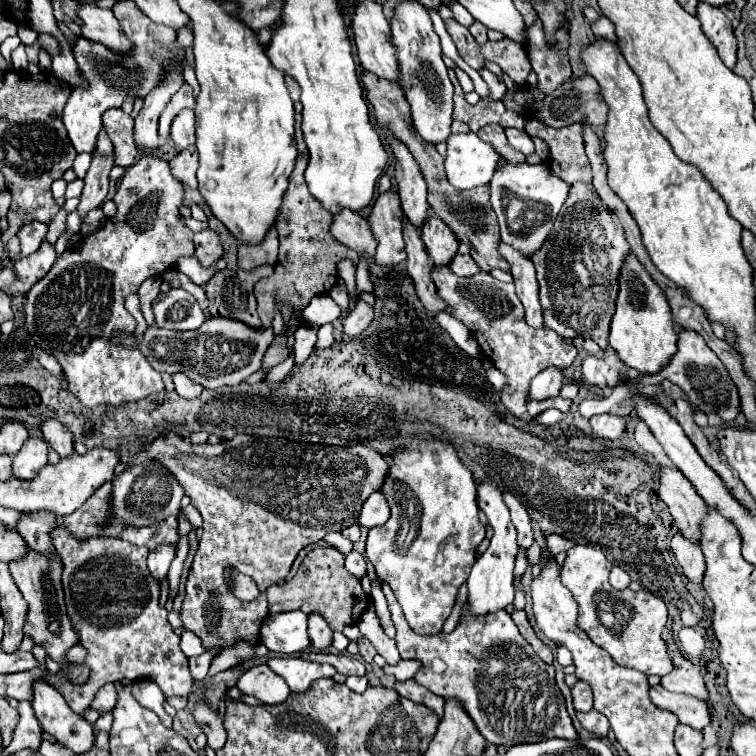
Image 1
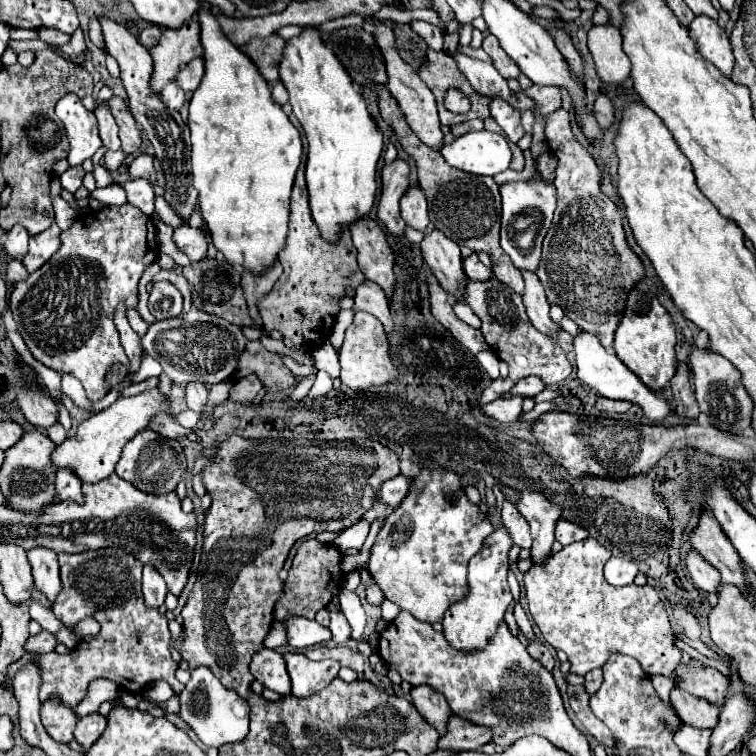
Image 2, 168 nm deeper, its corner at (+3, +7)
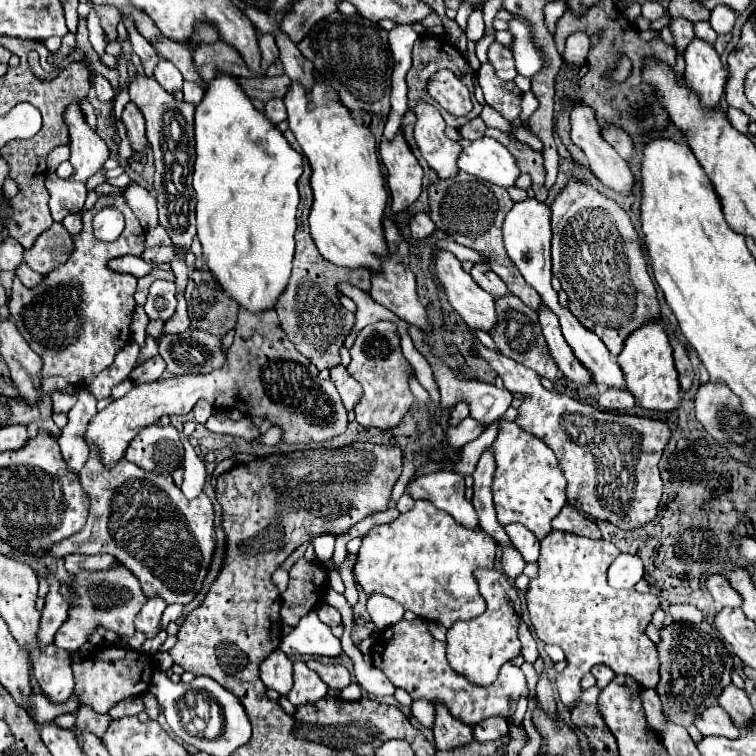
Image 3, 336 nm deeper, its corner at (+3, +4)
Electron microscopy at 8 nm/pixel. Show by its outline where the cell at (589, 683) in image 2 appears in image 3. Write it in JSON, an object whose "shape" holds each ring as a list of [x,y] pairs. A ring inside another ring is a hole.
{"shape":[[[593,666],[591,668],[591,674],[595,676],[595,680],[597,680],[597,688],[605,688],[609,682],[611,682],[611,678],[615,676],[615,672],[611,670],[611,668],[607,668],[607,666]]]}

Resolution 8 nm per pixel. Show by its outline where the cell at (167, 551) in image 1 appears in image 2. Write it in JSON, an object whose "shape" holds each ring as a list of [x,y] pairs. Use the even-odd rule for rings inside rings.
{"shape":[[[145,565],[143,567],[143,599],[145,599],[145,605],[149,609],[157,609],[165,603],[165,597],[167,597],[167,589],[165,589],[163,577],[155,569],[149,569],[149,565]]]}

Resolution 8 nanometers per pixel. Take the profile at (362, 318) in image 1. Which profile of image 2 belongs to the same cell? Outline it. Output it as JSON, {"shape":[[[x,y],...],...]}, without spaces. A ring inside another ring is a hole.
{"shape":[[[363,311],[355,313],[353,325],[345,333],[345,343],[339,353],[339,361],[341,361],[339,379],[343,381],[343,385],[351,387],[353,391],[363,391],[373,385],[387,385],[387,383],[397,381],[399,377],[399,371],[393,365],[391,355],[389,355],[389,341],[383,331],[383,325],[371,313],[363,313]]]}

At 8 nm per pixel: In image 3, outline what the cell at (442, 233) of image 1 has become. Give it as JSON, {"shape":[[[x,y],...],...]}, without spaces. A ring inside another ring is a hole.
{"shape":[[[437,250],[435,274],[447,294],[449,304],[459,312],[467,326],[481,328],[485,332],[495,326],[495,298],[475,284],[471,274],[461,268],[461,262],[451,252]]]}

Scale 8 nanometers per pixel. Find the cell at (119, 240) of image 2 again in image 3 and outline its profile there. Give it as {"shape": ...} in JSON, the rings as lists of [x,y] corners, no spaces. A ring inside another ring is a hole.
{"shape":[[[101,196],[93,210],[83,214],[83,228],[73,236],[73,244],[75,248],[69,254],[69,274],[61,268],[53,270],[41,284],[37,284],[37,288],[25,288],[15,278],[11,302],[7,302],[7,306],[13,324],[43,360],[41,376],[63,376],[73,386],[87,386],[101,370],[111,366],[113,356],[129,340],[129,324],[135,310],[133,294],[137,290],[137,278],[133,274],[115,272],[107,264],[125,254],[141,256],[145,250],[145,230],[125,204],[123,196]],[[101,208],[117,208],[125,216],[125,230],[115,242],[103,242],[93,234],[91,220]]]}

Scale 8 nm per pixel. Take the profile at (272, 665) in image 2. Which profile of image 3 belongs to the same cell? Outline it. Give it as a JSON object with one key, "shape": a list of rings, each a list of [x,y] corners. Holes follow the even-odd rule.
{"shape":[[[279,648],[273,650],[259,666],[261,680],[267,688],[277,690],[281,696],[289,694],[293,686],[293,662]]]}

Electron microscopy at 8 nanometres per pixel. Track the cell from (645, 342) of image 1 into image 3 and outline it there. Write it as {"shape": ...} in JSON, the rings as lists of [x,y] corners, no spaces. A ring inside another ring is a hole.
{"shape":[[[661,320],[645,322],[645,326],[633,330],[625,340],[621,354],[617,356],[617,362],[619,362],[621,370],[625,372],[629,390],[633,392],[635,398],[641,400],[639,406],[643,406],[647,410],[659,410],[659,412],[671,412],[679,406],[681,388],[679,388],[679,380],[677,380],[677,370],[673,364],[671,344],[663,330]]]}

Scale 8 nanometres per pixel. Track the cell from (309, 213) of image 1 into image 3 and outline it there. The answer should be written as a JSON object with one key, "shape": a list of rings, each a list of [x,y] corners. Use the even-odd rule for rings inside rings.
{"shape":[[[299,186],[299,194],[301,194],[301,206],[297,214],[297,232],[295,232],[297,248],[293,258],[293,272],[285,292],[281,292],[277,300],[275,312],[281,320],[283,332],[295,344],[295,348],[311,364],[315,364],[317,370],[325,370],[339,364],[339,348],[355,322],[355,314],[345,310],[343,304],[339,302],[339,290],[337,290],[337,284],[341,282],[339,274],[333,272],[331,266],[315,264],[315,262],[327,262],[327,260],[317,252],[317,246],[309,236],[307,216],[309,216],[309,204],[313,202],[311,186]],[[301,262],[313,262],[313,264],[303,266]]]}

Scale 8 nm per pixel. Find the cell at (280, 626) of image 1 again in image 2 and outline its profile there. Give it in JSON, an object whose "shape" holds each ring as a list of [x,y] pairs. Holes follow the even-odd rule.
{"shape":[[[293,617],[287,623],[287,635],[289,635],[289,645],[297,649],[307,649],[311,645],[327,643],[331,641],[331,631],[317,621],[305,619],[305,617]]]}

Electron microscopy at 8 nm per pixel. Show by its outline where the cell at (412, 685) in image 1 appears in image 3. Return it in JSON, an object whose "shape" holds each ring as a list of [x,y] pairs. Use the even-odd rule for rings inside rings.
{"shape":[[[437,700],[431,702],[435,706],[433,736],[437,750],[449,750],[471,742],[471,726],[461,724],[461,720],[453,720],[453,716],[449,716],[449,710],[445,710],[443,704],[437,704]]]}

